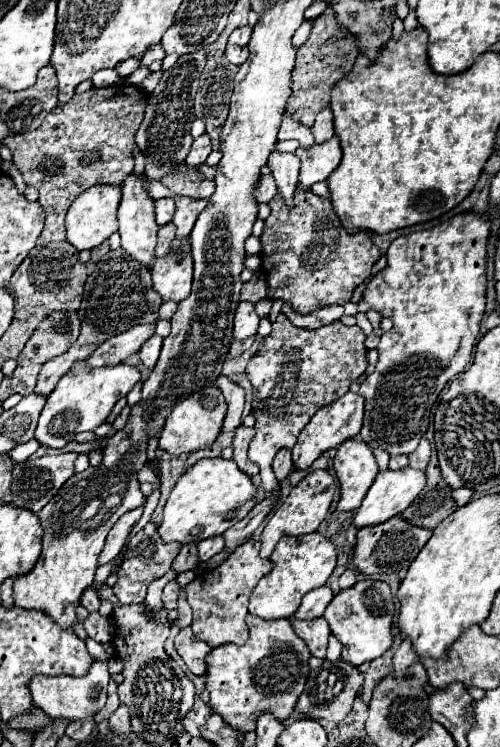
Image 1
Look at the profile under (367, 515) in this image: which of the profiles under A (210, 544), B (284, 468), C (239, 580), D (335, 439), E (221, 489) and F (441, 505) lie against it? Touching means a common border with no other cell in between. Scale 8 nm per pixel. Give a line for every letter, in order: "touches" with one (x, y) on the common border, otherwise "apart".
A: apart
B: apart
C: apart
D: apart
E: apart
F: touches (408, 506)

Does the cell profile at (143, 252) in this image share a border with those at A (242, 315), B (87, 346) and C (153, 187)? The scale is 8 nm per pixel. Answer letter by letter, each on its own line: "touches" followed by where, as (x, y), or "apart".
A: apart
B: touches (129, 255)
C: touches (147, 193)

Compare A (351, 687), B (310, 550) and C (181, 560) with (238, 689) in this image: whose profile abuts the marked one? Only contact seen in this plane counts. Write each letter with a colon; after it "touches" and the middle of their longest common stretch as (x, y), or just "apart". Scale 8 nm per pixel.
A: touches (303, 689)
B: touches (267, 619)
C: apart

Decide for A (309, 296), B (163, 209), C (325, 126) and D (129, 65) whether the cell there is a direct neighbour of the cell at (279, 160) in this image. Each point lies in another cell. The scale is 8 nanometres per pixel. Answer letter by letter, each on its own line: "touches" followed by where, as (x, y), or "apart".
A: touches (283, 197)
B: apart
C: apart
D: apart

